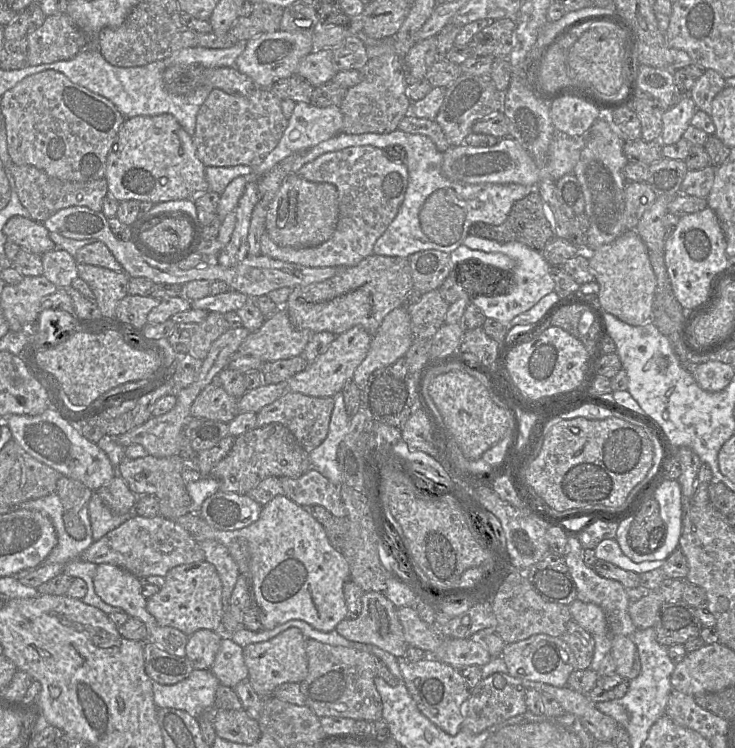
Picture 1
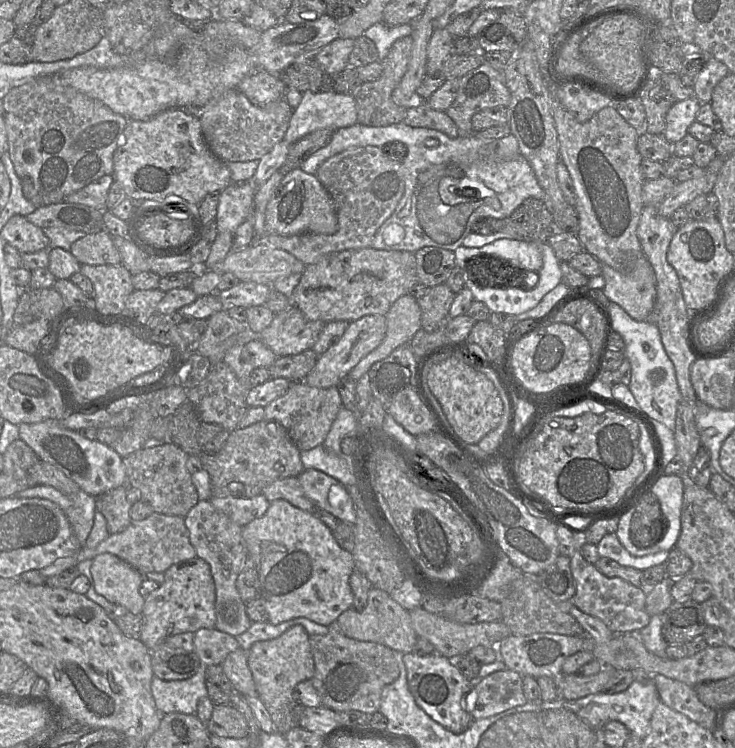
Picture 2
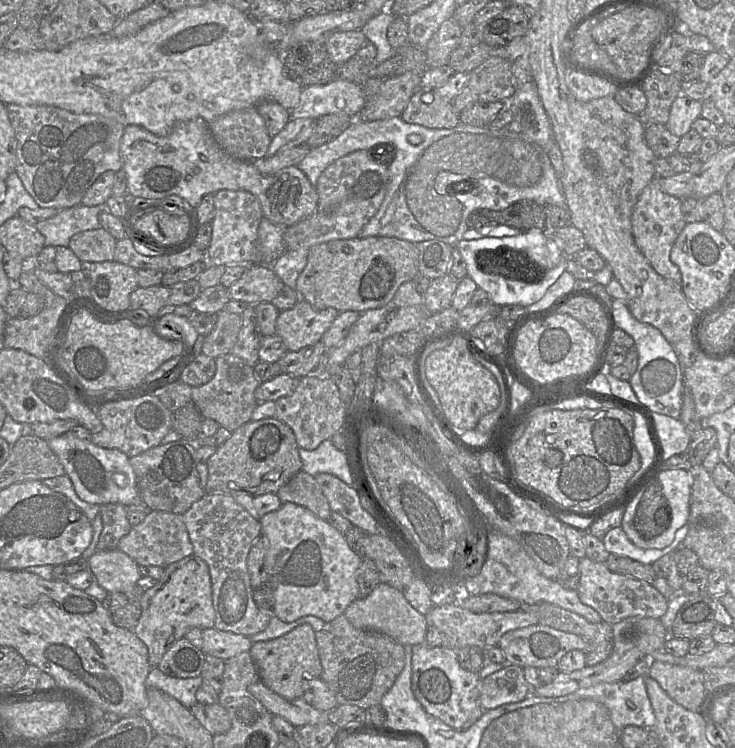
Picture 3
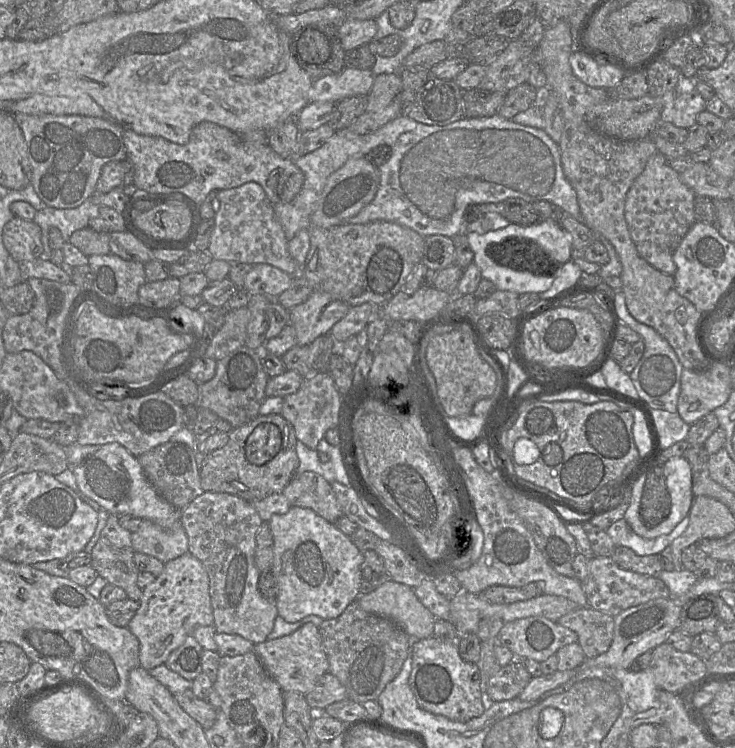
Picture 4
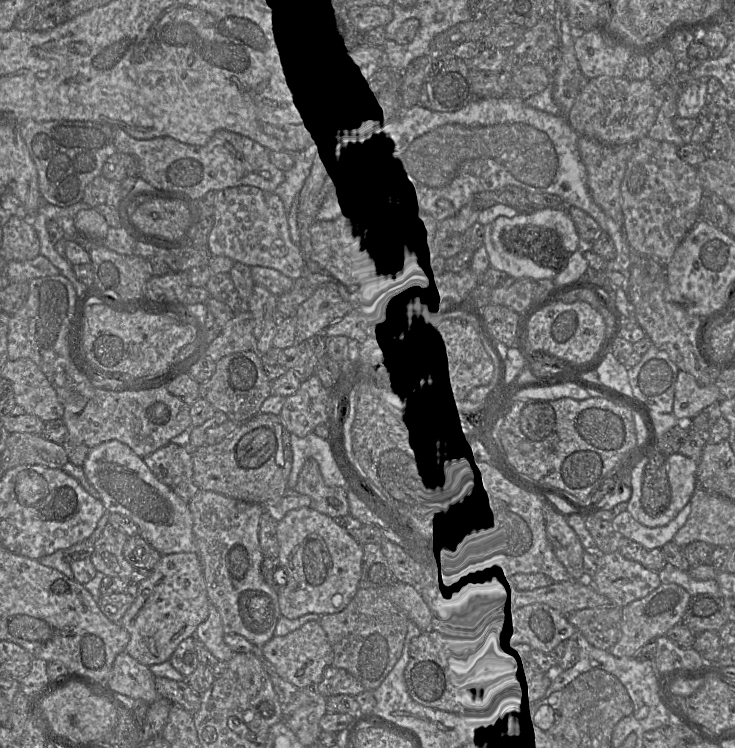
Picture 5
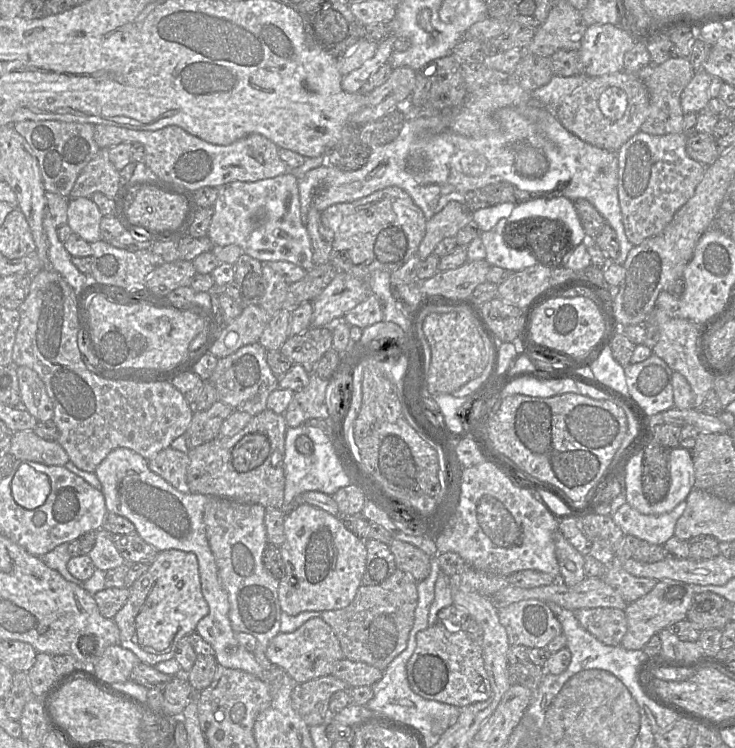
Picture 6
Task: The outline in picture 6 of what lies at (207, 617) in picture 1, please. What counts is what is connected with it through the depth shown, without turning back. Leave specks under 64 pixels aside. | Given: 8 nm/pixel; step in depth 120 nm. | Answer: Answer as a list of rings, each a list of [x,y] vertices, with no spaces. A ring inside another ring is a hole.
[[[159,552],[129,591],[127,602],[113,618],[120,632],[118,644],[150,666],[172,659],[179,640],[196,631],[197,623],[209,612],[201,591],[198,560],[192,552]]]

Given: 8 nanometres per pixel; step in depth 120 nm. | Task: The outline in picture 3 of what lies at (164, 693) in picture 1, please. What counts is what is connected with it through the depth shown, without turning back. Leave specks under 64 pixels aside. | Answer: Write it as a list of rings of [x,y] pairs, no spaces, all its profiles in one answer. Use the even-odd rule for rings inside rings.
[[[152,667],[146,678],[147,688],[156,688],[169,694],[188,709],[197,702],[195,694],[202,683],[201,676],[177,678],[163,673],[157,667]]]

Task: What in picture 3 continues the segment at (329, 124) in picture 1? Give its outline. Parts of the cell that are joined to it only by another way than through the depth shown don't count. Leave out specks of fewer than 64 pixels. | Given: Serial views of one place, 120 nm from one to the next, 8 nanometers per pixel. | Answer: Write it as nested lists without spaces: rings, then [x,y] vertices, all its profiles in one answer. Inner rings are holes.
[[[336,79],[326,85],[303,87],[300,102],[290,111],[291,119],[319,119],[328,114],[343,113],[357,118],[366,103],[362,86]]]

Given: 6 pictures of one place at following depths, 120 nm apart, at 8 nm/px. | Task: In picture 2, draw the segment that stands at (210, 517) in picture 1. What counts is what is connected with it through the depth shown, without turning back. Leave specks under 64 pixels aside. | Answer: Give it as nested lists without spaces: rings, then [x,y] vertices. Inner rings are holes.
[[[262,493],[251,498],[211,497],[210,502],[241,527],[262,517],[270,505],[270,501]]]

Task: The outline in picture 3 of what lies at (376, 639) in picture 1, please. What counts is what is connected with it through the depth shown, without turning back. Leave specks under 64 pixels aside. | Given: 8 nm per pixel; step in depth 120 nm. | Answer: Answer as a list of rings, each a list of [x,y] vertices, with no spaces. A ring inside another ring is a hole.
[[[379,583],[367,597],[353,601],[344,615],[355,628],[385,634],[403,646],[424,644],[426,641],[429,627],[426,616],[411,606],[403,591],[386,583]]]

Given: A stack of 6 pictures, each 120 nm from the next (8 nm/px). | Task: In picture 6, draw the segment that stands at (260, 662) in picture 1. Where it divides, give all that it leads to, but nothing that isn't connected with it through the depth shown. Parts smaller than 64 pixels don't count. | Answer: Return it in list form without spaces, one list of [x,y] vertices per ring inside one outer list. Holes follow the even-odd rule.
[[[320,617],[312,618],[292,633],[279,633],[268,644],[267,659],[283,669],[296,684],[332,675],[336,663],[345,658],[339,640]]]

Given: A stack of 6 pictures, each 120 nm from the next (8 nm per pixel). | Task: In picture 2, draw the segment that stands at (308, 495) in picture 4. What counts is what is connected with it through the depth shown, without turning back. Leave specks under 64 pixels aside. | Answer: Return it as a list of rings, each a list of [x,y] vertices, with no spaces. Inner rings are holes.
[[[298,477],[279,479],[266,486],[262,494],[271,502],[285,499],[292,505],[307,512],[316,512],[316,505],[303,492]]]

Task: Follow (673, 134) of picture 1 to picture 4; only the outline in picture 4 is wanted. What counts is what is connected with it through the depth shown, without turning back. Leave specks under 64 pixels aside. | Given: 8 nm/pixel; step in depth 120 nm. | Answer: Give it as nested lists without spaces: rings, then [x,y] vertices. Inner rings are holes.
[[[683,78],[683,88],[675,97],[675,114],[672,123],[680,128],[689,129],[696,122],[697,115],[706,110],[707,101],[692,87],[695,80]]]

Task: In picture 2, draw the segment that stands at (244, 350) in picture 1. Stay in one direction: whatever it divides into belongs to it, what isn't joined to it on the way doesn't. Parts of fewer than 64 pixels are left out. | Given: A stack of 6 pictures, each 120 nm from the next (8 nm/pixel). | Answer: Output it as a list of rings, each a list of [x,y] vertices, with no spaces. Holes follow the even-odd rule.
[[[291,305],[275,314],[271,324],[257,336],[278,357],[297,355],[313,348],[325,324],[308,320],[299,308]]]

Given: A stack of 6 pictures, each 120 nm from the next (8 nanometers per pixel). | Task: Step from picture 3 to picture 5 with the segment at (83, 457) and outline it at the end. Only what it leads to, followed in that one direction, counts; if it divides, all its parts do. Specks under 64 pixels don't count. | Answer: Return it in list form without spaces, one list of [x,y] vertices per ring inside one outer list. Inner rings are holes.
[[[118,440],[97,445],[87,455],[82,469],[87,480],[98,491],[106,512],[118,513],[131,519],[139,528],[138,535],[161,555],[179,552],[197,554],[193,518],[188,503],[160,482],[144,459],[127,445]]]

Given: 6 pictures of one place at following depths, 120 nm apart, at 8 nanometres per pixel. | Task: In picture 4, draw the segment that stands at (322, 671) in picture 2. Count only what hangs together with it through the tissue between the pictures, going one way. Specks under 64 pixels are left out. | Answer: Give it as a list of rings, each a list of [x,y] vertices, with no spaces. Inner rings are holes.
[[[357,600],[352,602],[339,617],[323,620],[319,632],[329,663],[328,672],[345,687],[348,699],[359,704],[370,700],[377,701],[386,685],[400,673],[408,656],[410,636],[392,620],[362,610]]]

